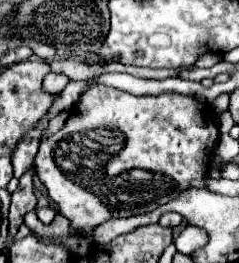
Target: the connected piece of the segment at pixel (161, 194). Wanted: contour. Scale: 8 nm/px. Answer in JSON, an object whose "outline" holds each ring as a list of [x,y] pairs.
{"outline":[[[94,86],[84,92],[77,108],[70,112],[64,128],[40,142],[36,156],[36,174],[48,188],[58,212],[70,220],[70,228],[88,234],[92,228],[110,218],[126,218],[154,210],[190,188],[192,180],[202,180],[210,170],[210,156],[218,142],[218,126],[210,122],[212,106],[196,102],[192,96],[160,94],[134,96],[110,86]]]}

